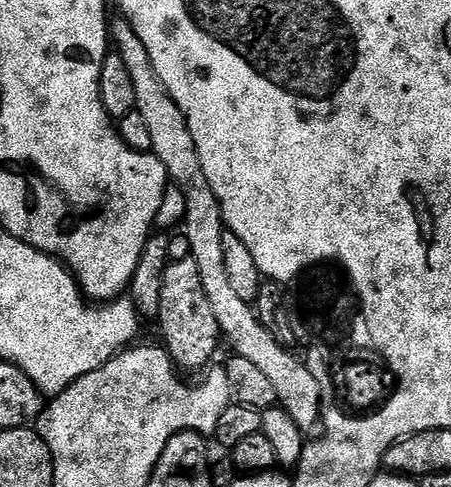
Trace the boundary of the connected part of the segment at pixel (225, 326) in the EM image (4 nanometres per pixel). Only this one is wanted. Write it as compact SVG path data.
M115 16L109 22L113 48L124 59L128 72L132 75L132 83L136 90L136 112L143 117L144 127L148 127L153 153L160 163L164 163L164 171L172 185L180 190L187 203L184 220L186 227L186 245L189 256L196 263L196 271L200 271L200 283L204 283L204 295L208 295L208 307L212 307L212 315L216 315L216 323L220 327L222 337L231 345L233 356L248 359L272 383L276 391L278 405L292 415L296 427L300 427L303 435L310 435L322 424L322 395L324 386L312 375L309 364L301 361L291 350L285 349L276 339L272 339L272 331L260 323L255 306L249 301L240 299L240 294L228 280L228 271L224 268L224 235L228 226L220 203L216 199L216 191L204 176L204 167L200 167L200 155L196 151L196 139L192 139L192 131L188 131L186 116L176 107L172 95L160 83L156 71L152 67L152 59L148 59L148 47L140 43L136 31L125 17Z

